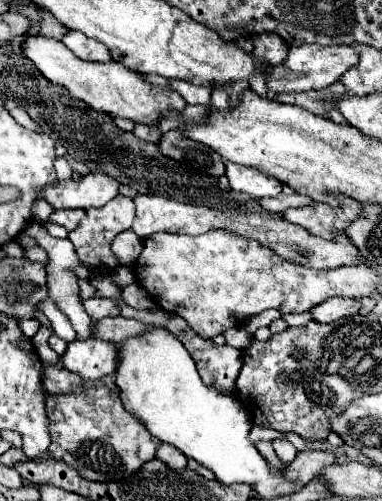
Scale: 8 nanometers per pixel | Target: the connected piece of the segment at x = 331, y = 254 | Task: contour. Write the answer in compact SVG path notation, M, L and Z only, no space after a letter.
M137 195L133 201L137 207L133 233L137 237L147 237L155 231L199 235L199 233L207 233L211 229L223 229L223 231L235 233L239 237L253 239L261 247L269 247L283 259L305 265L305 267L337 269L343 265L365 265L365 259L361 257L359 249L347 239L345 233L337 233L335 239L321 239L321 237L307 233L307 229L293 225L279 217L271 217L271 215L263 215L263 213L243 213L243 211L235 211L235 209L213 209L213 207L205 207L205 205L163 199L159 195Z

